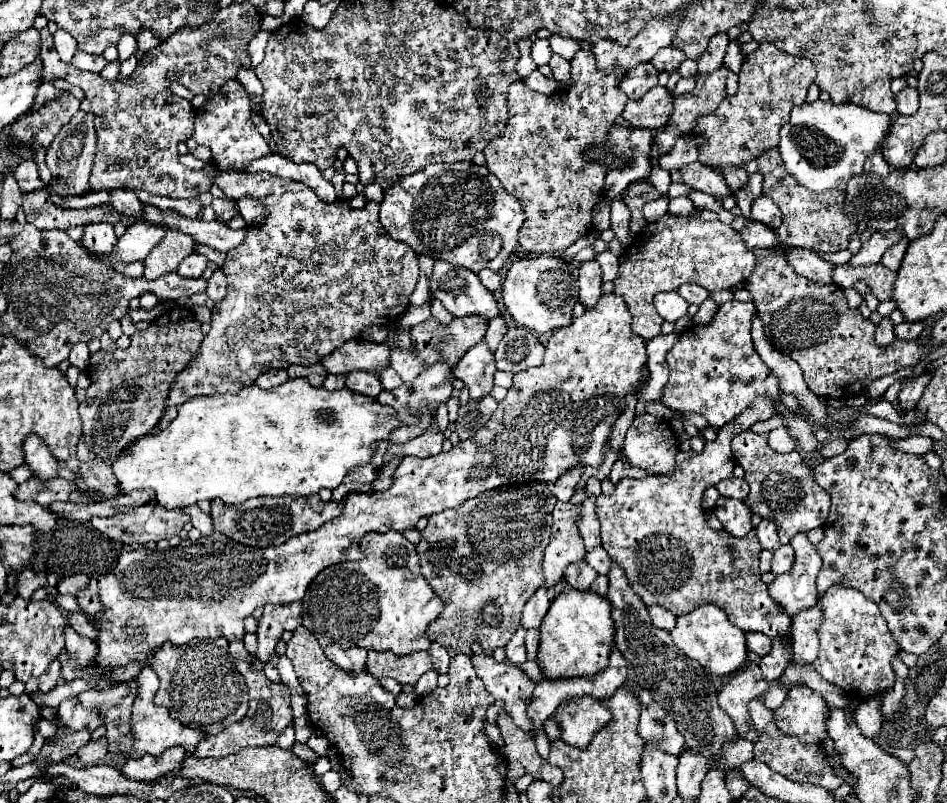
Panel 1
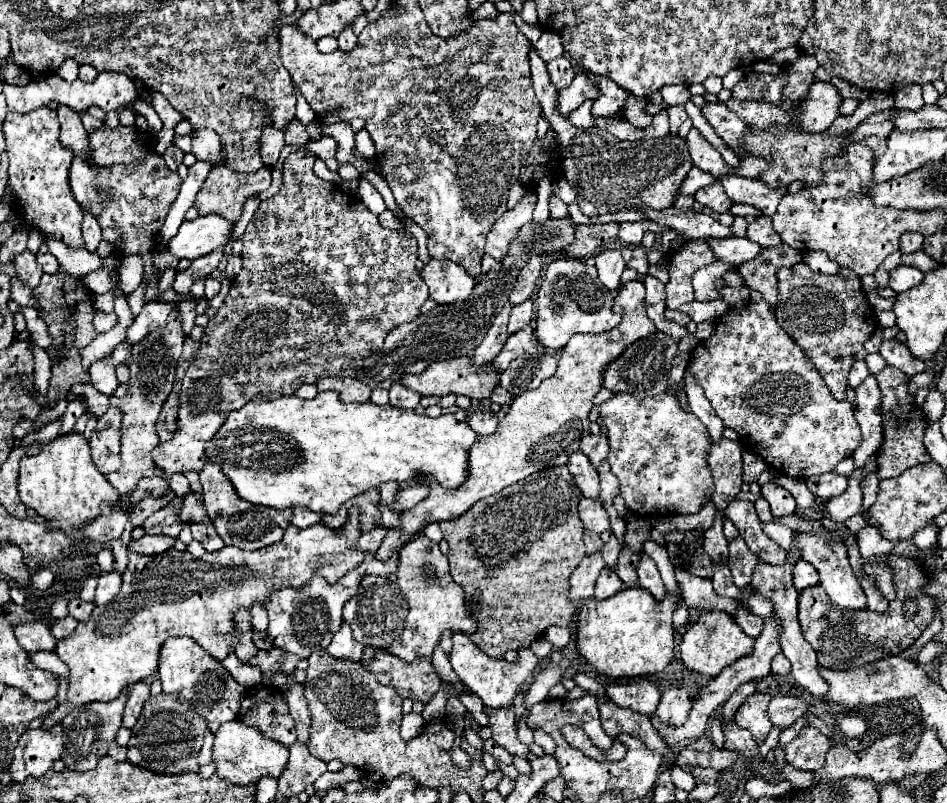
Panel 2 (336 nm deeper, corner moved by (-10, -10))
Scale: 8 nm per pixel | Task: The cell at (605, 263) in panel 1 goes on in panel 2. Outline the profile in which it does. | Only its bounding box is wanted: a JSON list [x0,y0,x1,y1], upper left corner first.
[628,246,648,274]

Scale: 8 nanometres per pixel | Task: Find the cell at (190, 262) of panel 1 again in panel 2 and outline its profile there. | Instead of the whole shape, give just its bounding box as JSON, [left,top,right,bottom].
[126,302,174,344]

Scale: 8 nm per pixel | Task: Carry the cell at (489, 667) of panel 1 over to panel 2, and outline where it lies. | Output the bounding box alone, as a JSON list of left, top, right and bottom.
[448,632,540,708]

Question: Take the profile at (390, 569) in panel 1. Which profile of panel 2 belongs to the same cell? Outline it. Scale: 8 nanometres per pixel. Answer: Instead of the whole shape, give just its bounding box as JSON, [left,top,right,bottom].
[344,534,476,662]

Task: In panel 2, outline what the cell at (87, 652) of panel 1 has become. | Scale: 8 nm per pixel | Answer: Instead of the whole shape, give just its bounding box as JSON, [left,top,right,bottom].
[14,620,56,652]

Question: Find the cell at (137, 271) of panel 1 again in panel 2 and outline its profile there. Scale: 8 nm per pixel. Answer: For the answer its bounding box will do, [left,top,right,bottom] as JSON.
[4,108,84,248]

